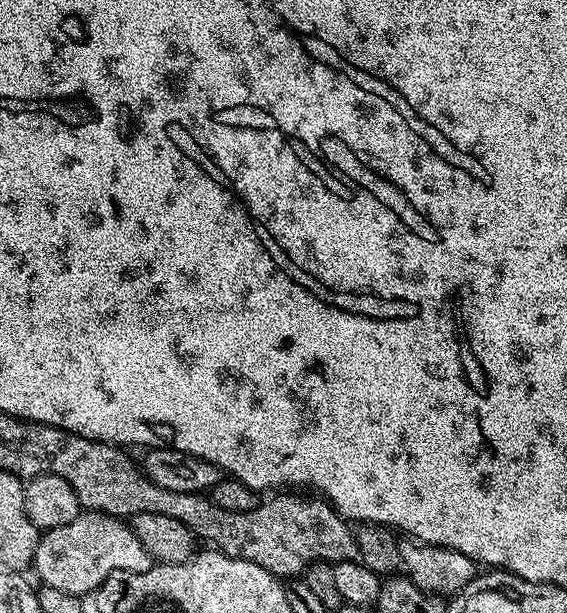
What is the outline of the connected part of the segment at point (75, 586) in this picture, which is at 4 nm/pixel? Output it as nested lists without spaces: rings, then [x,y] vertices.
[[[84,510],[70,524],[47,530],[41,535],[40,542],[35,548],[32,568],[40,575],[41,585],[54,586],[54,590],[66,590],[81,597],[88,595],[116,572],[145,572],[152,568],[153,563],[152,555],[145,550],[142,542],[138,542],[131,523],[118,516],[108,516],[105,512]]]

